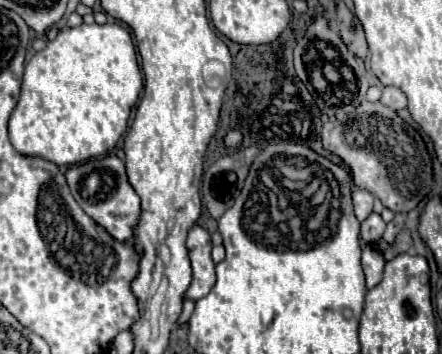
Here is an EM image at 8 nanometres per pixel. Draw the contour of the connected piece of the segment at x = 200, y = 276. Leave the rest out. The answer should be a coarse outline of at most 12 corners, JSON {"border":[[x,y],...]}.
{"border":[[188,232],[192,282],[184,300],[204,298],[216,282],[212,236]]}

